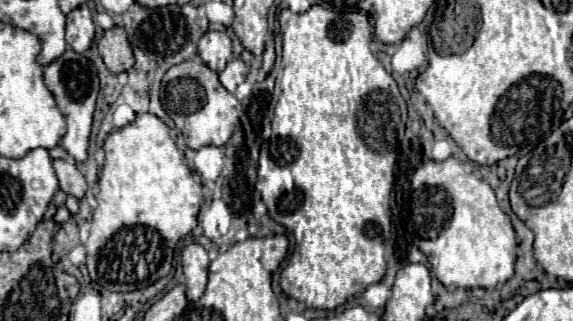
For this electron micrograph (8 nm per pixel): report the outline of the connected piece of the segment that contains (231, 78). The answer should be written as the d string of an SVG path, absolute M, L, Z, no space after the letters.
M234 58L234 60L230 60L230 64L226 64L226 68L224 68L222 72L217 73L220 73L222 86L224 86L228 92L234 92L236 86L246 80L248 70L246 70L246 66L244 66L244 62L242 62L240 58Z

